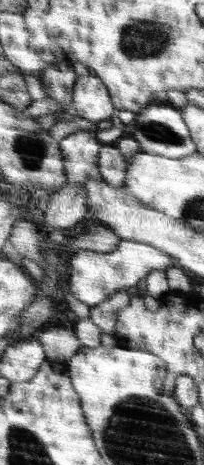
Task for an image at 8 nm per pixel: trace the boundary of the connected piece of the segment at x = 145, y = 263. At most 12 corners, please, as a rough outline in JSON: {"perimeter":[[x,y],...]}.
{"perimeter":[[121,240],[67,258],[68,285],[90,307],[137,286],[170,257]]}

